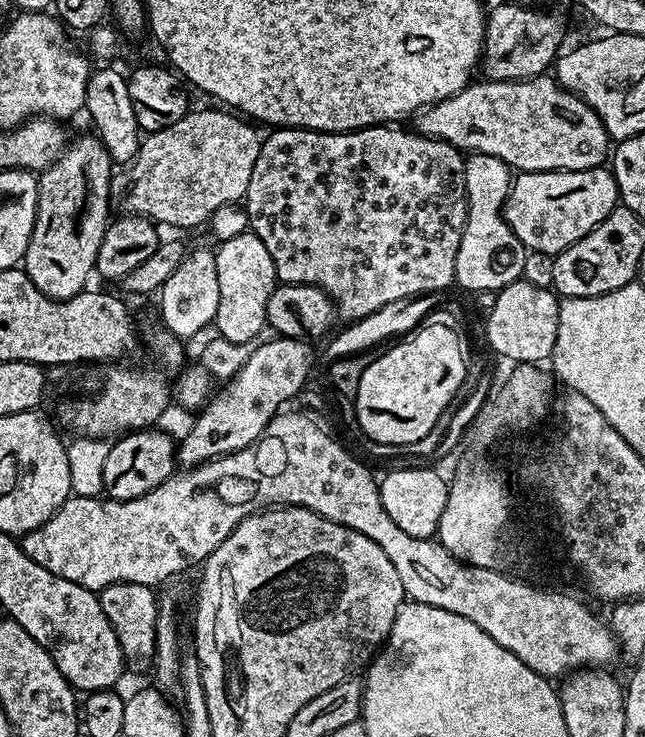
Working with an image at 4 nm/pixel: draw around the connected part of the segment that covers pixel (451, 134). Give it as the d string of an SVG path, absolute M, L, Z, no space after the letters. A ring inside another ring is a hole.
M551 75L534 76L530 80L488 80L483 83L473 82L458 94L417 112L415 131L459 148L464 154L477 152L497 156L517 173L590 170L601 167L609 159L610 137L606 126L602 126L602 118L598 118L582 97L562 87Z

